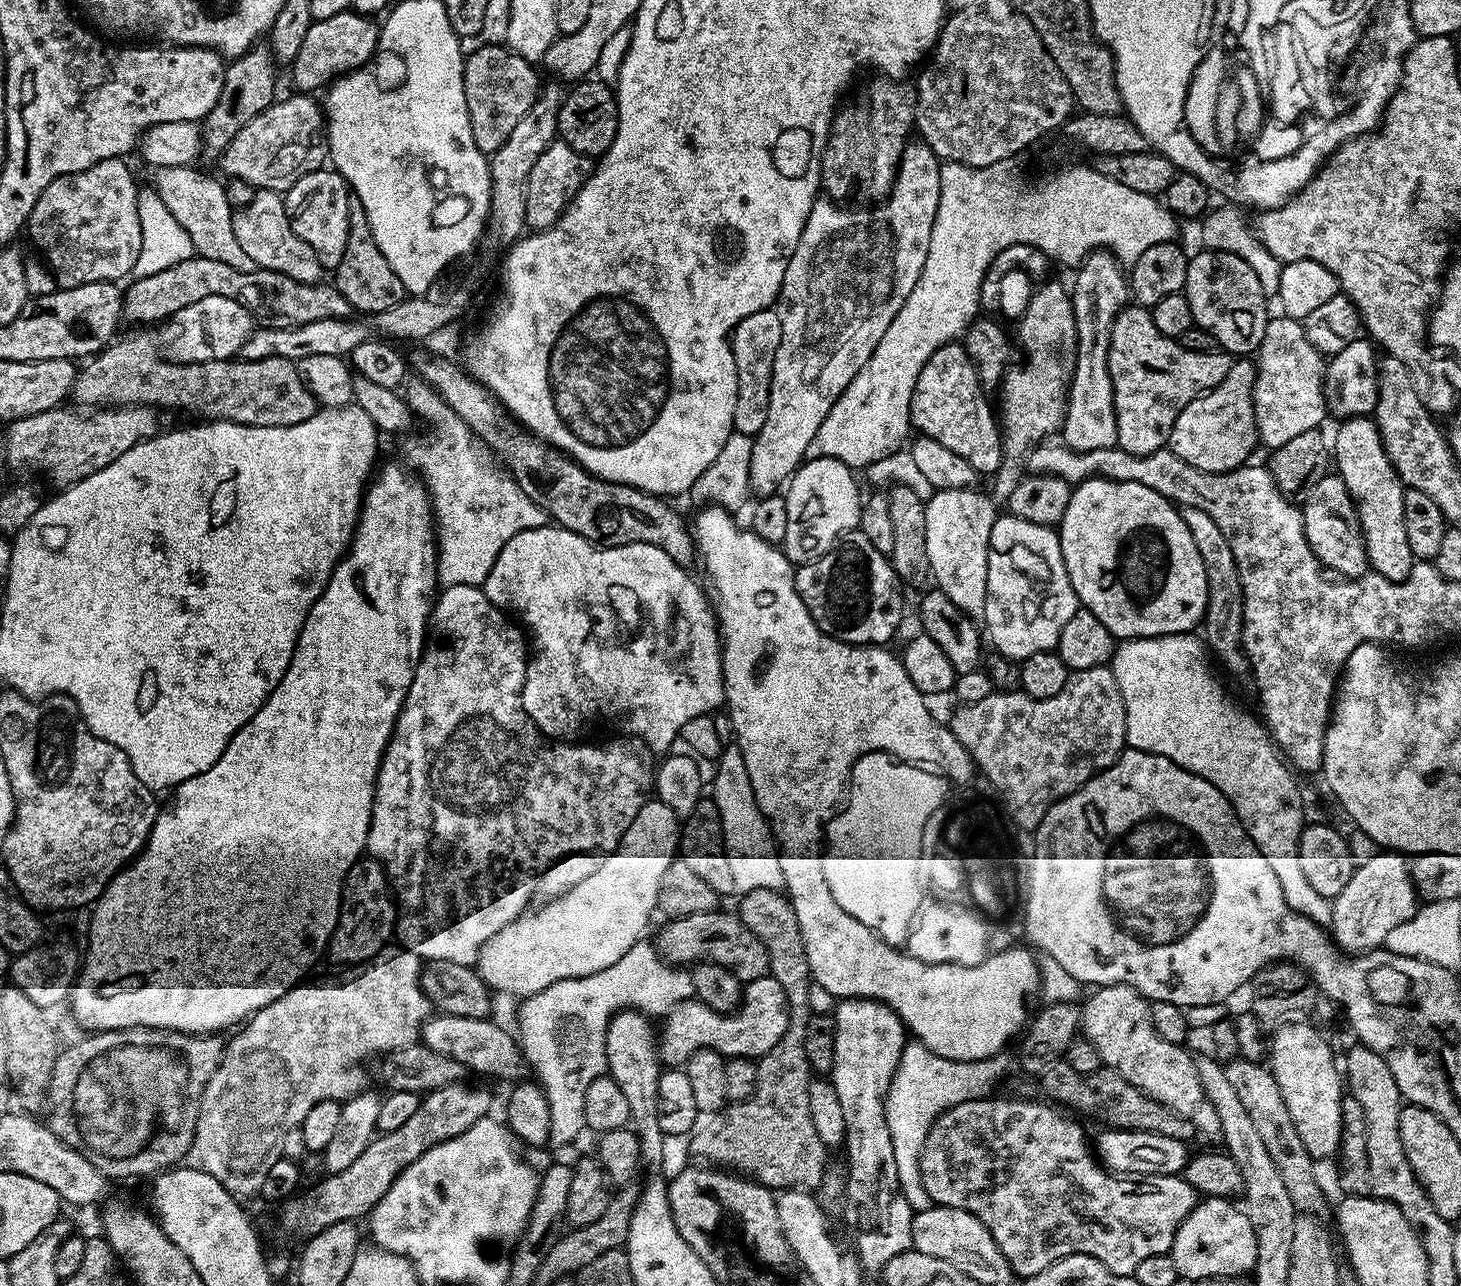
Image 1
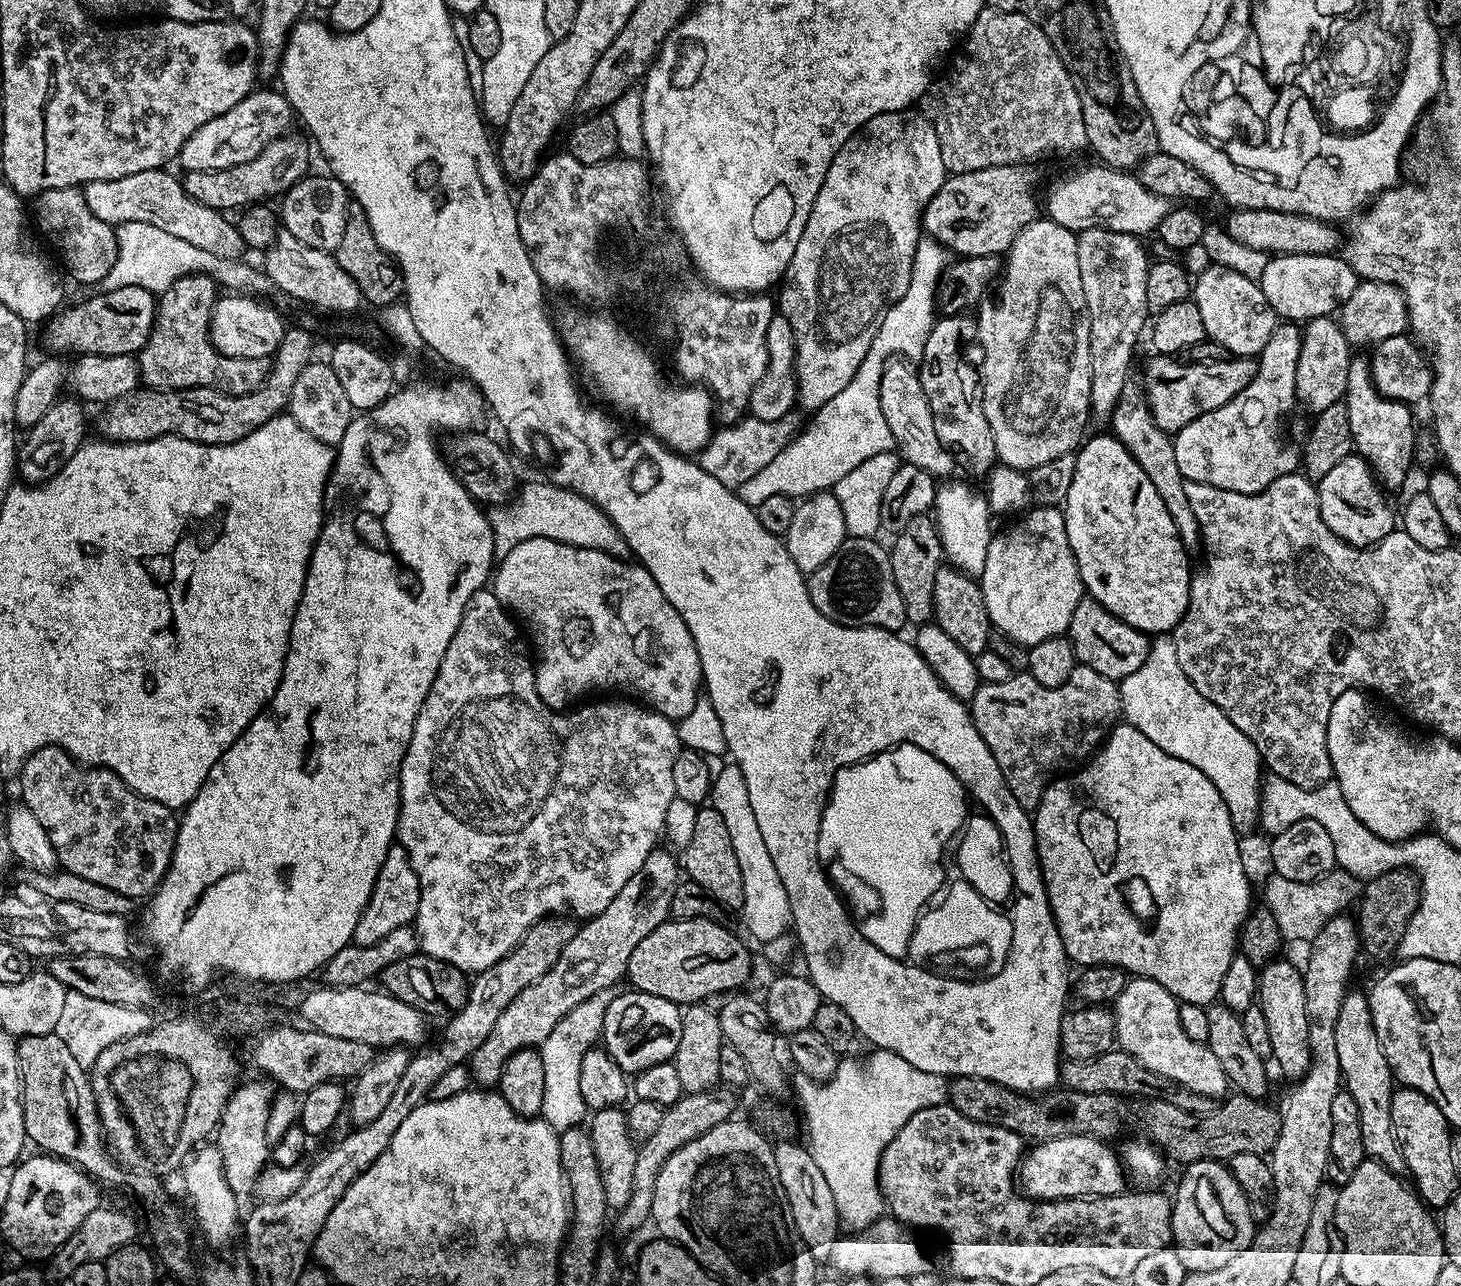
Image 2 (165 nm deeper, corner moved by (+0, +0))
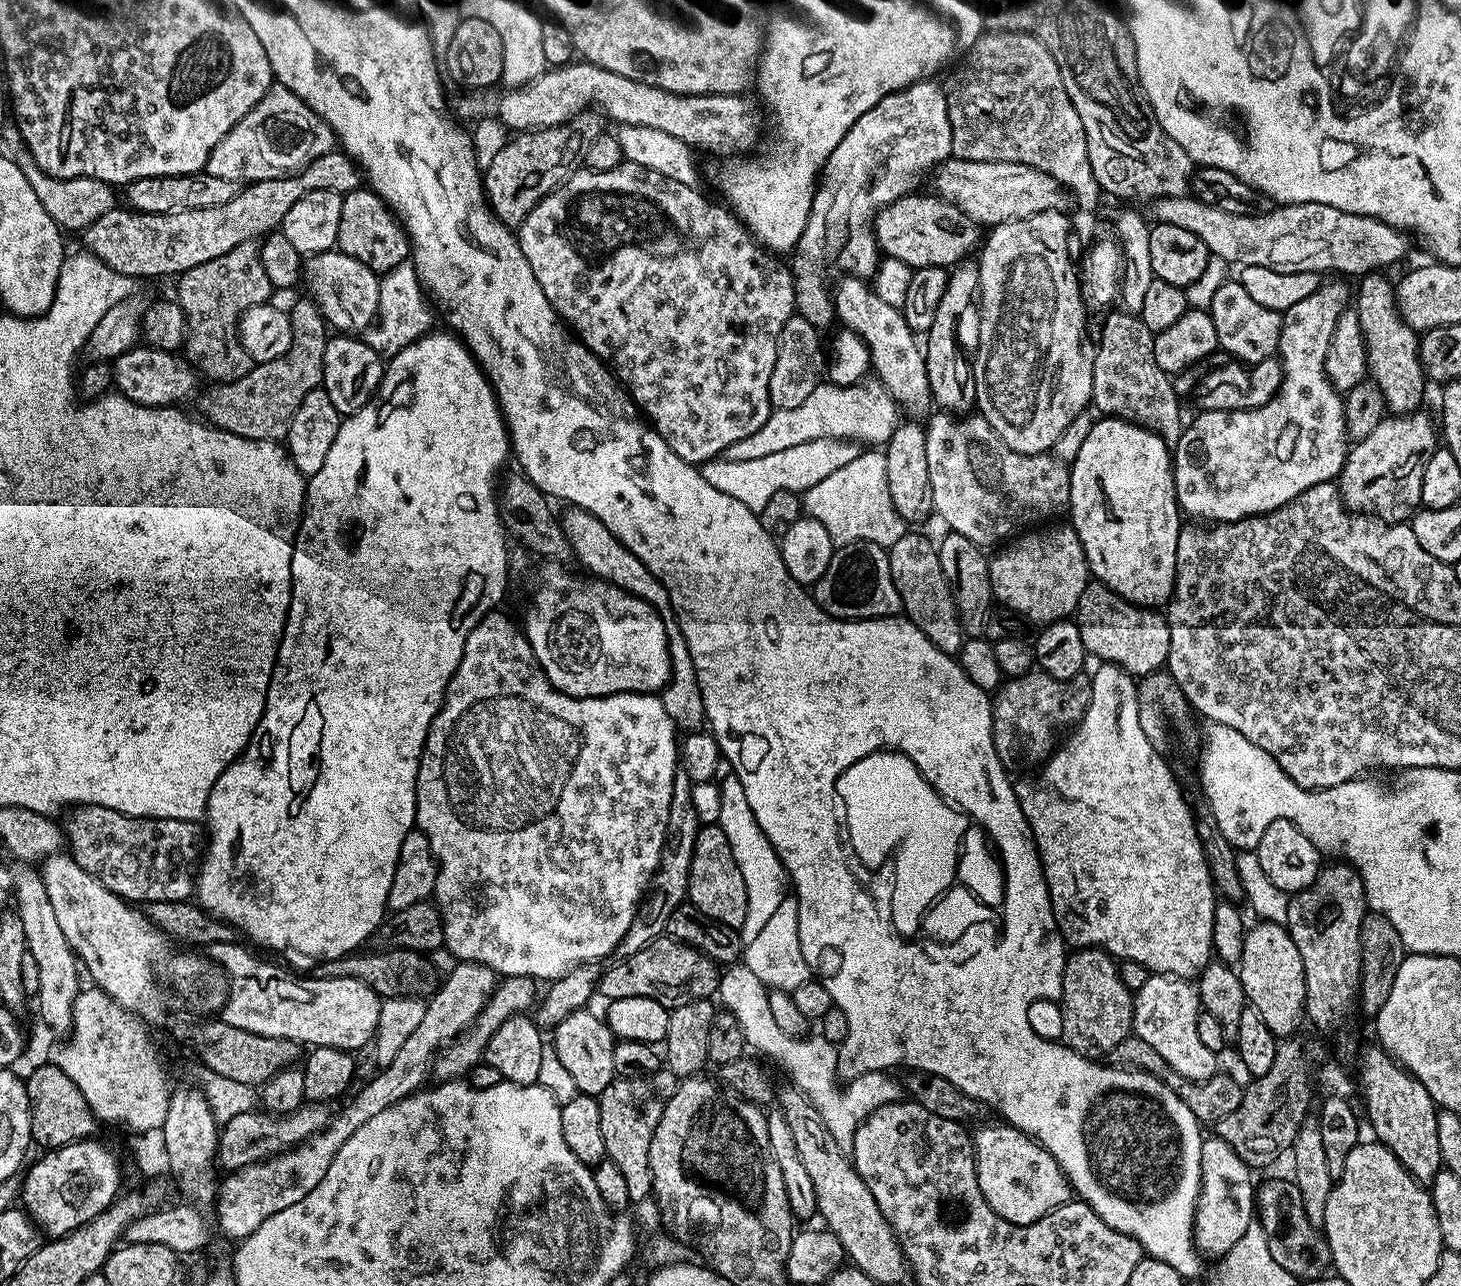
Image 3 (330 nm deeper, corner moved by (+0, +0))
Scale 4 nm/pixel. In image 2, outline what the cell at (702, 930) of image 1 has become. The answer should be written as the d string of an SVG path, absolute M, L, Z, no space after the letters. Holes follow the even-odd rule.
M665 920L658 930L646 934L638 946L634 946L634 954L630 954L630 962L626 973L626 980L635 991L654 994L658 998L666 998L670 1002L687 1006L711 1001L711 996L719 992L732 994L740 988L752 976L752 956L748 948L719 920Z

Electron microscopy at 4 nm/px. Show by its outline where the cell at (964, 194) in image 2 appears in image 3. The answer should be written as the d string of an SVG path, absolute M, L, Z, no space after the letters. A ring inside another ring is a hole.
M909 194L890 202L874 217L876 244L890 259L906 263L909 269L956 266L981 243L979 227L970 226L968 216L958 206L940 199L935 194L916 196Z

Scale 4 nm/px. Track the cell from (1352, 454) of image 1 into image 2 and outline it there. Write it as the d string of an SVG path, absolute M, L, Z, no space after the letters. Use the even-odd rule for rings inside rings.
M1353 355L1350 374L1346 374L1346 390L1342 401L1350 417L1350 434L1355 455L1372 467L1372 475L1385 489L1400 488L1408 480L1408 471L1414 465L1418 443L1416 428L1412 425L1413 409L1409 405L1386 398L1374 386L1372 366L1367 355Z

